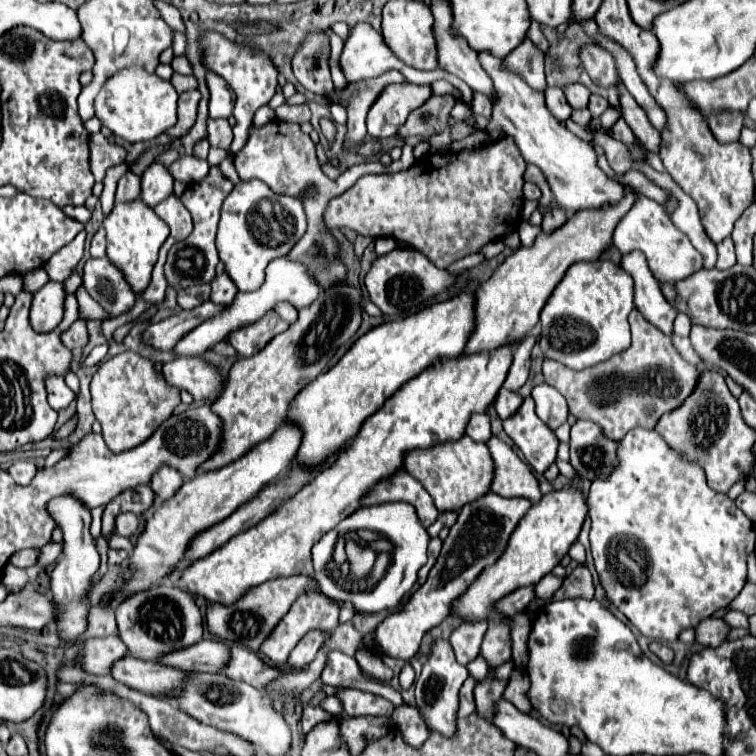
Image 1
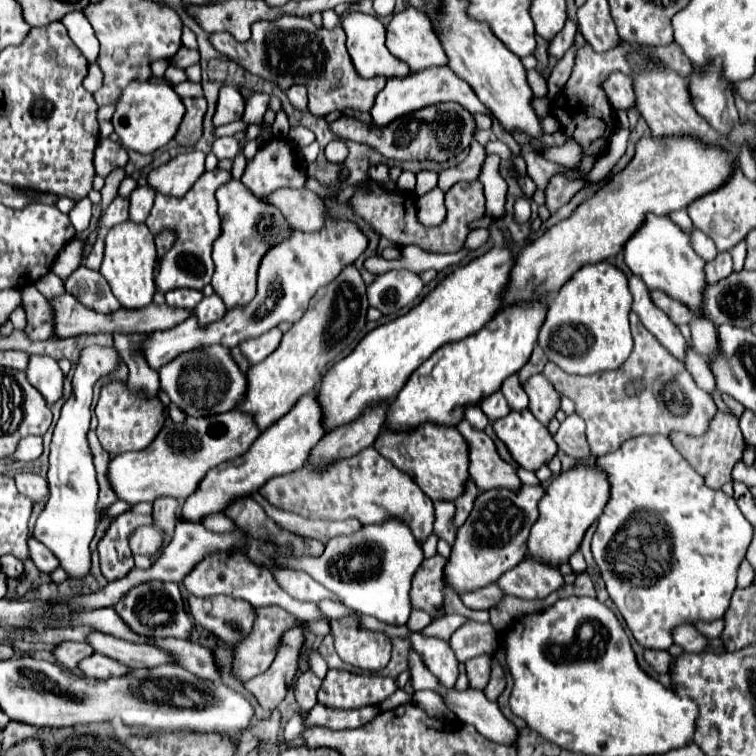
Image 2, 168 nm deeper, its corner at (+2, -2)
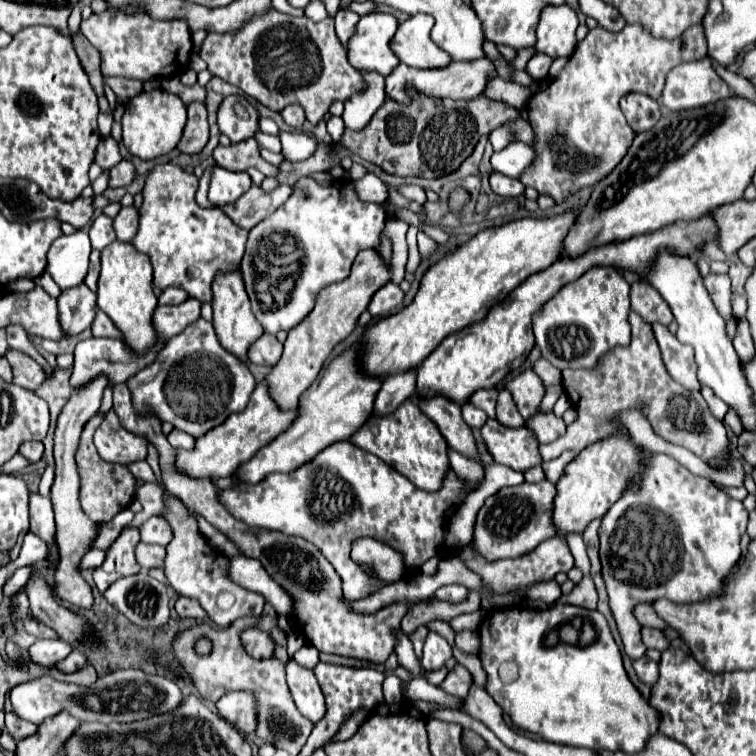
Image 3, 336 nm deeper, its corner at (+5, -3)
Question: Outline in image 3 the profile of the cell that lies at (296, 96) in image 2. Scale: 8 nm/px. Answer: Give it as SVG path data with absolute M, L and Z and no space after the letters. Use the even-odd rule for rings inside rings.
M289 104L283 108L281 112L283 120L293 126L293 128L303 128L303 122L305 122L305 110L299 106L299 104Z

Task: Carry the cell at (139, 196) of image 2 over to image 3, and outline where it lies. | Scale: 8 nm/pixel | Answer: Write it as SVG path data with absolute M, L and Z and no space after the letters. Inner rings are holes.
M123 206L113 220L113 228L115 228L117 240L131 242L139 228L139 210L135 206Z

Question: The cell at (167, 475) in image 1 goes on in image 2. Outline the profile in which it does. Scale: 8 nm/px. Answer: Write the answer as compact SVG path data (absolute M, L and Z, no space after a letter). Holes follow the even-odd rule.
M174 497L156 499L152 515L154 515L156 527L172 537L174 535L174 525L176 525L176 515L178 515L178 501Z

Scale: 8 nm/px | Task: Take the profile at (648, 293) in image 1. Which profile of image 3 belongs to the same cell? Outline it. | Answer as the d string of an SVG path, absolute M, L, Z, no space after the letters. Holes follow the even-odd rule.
M653 322L653 332L655 338L659 342L661 354L663 354L663 362L669 370L669 374L673 376L673 380L677 380L679 384L683 384L689 390L699 390L699 380L697 380L697 366L693 362L693 348L681 344L677 340L675 334L669 332L667 326Z

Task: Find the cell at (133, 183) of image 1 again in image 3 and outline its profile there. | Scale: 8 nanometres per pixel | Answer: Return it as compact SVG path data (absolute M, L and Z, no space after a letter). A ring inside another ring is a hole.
M99 214L89 230L91 236L91 246L97 250L103 250L115 240L115 230L113 230L113 218L107 214Z

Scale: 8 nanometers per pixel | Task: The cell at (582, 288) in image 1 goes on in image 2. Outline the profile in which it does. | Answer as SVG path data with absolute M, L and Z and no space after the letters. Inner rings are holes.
M608 261L584 265L550 299L546 321L538 335L538 345L546 357L572 375L592 375L618 369L632 351L628 323L632 295L626 275Z

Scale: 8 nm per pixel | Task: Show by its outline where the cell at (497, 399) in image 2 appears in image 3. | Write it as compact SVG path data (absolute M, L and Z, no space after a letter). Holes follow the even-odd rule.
M497 388L493 390L477 390L471 400L469 400L473 406L481 408L483 412L487 412L489 418L495 418L495 402L497 402Z

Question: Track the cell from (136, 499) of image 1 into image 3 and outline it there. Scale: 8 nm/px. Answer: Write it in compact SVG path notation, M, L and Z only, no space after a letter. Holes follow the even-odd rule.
M125 526L119 534L119 538L109 546L105 554L105 562L95 568L95 584L99 592L105 592L115 580L133 576L141 570L141 566L135 560L133 548L139 542L139 528L137 526Z

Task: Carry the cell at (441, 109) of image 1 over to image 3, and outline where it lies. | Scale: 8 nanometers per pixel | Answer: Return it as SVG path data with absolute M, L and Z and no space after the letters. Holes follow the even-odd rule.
M421 94L411 96L413 100L409 106L397 104L387 98L363 130L355 132L351 128L345 128L341 144L359 158L381 166L389 174L439 178L457 170L461 162L473 152L475 144L493 128L521 118L519 110L511 104L503 100L491 100L487 96L479 96L477 100L469 102L429 98Z

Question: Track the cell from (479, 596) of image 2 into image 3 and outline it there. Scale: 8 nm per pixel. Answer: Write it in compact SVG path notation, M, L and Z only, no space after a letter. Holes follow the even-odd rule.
M453 584L453 586L445 586L445 588L439 588L439 590L435 592L437 598L447 600L447 602L453 602L453 604L467 600L467 594L469 594L469 590L467 590L465 586L457 586L457 584Z

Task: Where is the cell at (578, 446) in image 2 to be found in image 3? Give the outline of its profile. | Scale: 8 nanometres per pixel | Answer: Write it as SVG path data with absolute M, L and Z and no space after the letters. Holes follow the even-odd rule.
M541 412L535 418L531 418L527 426L537 434L539 444L549 444L559 436L563 436L567 430L567 424L563 422L563 418L557 418L555 414L541 414Z

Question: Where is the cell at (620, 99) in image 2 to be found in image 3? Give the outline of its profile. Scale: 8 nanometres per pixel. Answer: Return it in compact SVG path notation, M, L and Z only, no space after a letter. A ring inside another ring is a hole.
M629 92L627 96L623 96L619 100L619 106L621 106L629 126L635 132L645 132L645 130L653 128L653 124L657 124L657 120L661 118L659 102L645 96L645 94Z

